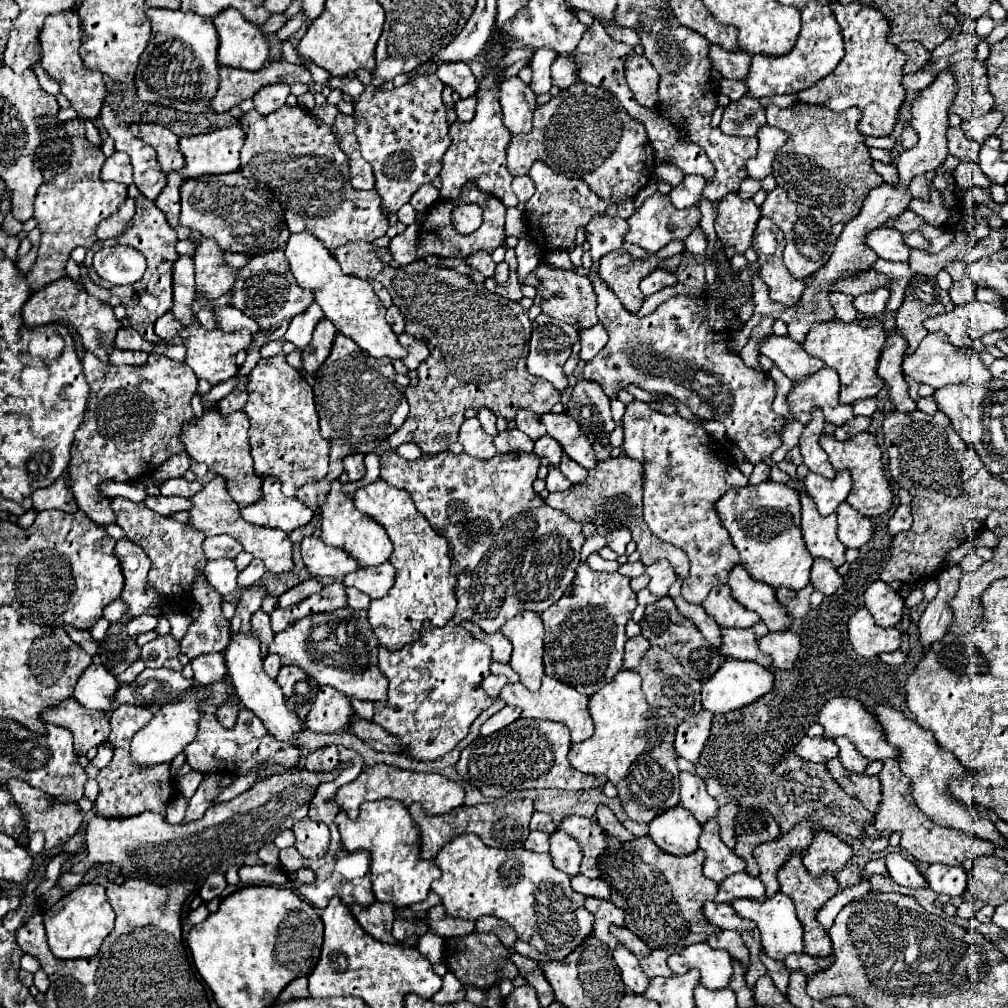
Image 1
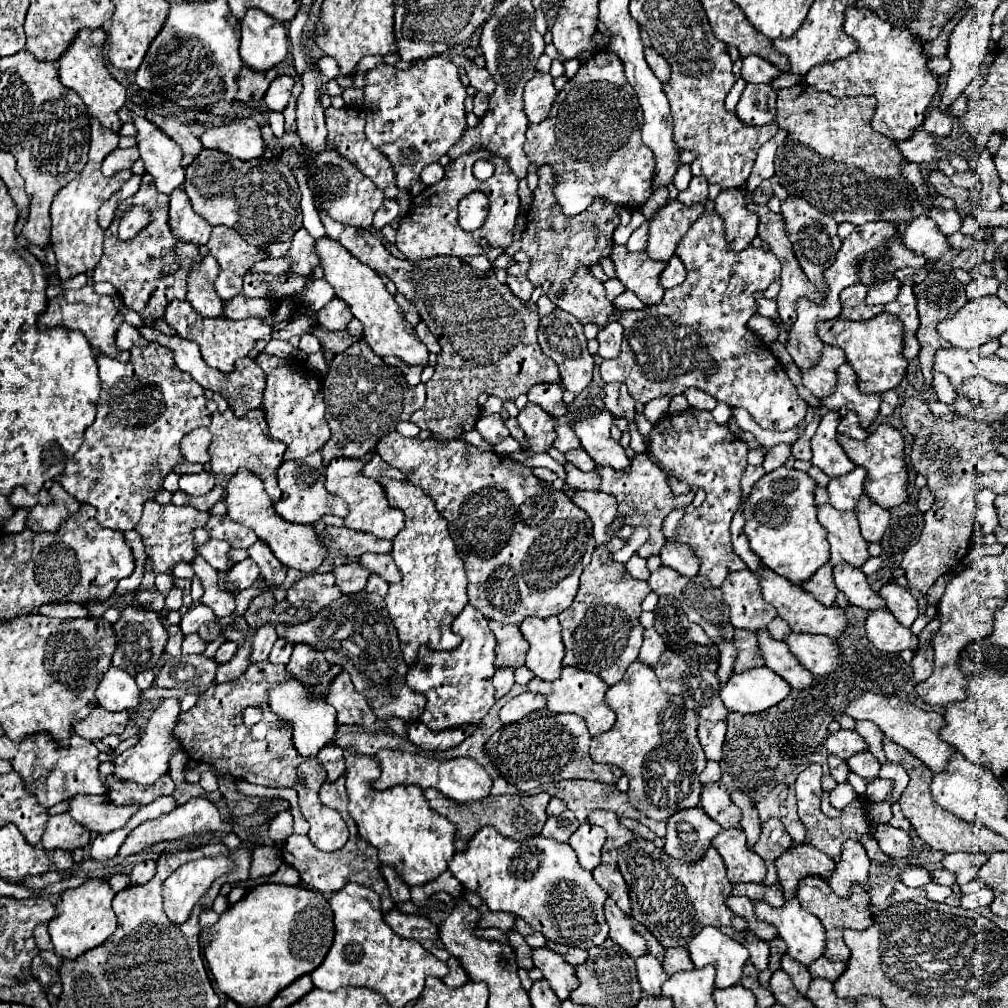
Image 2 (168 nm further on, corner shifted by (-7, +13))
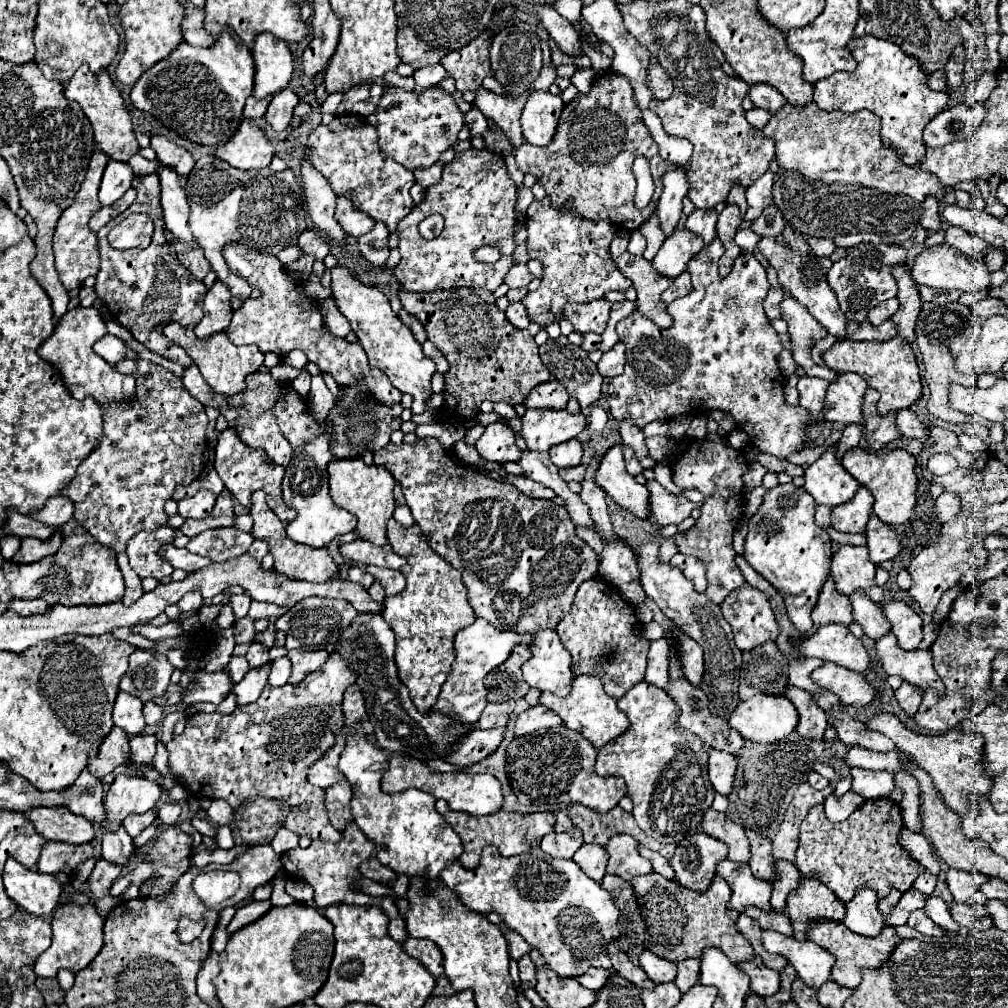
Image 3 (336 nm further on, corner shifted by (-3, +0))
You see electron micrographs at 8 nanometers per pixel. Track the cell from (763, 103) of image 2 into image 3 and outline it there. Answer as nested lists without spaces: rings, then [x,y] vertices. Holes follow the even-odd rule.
[[[759,107],[747,111],[747,121],[749,121],[753,127],[757,127],[757,129],[763,129],[769,119],[771,119],[769,111],[763,111],[763,109],[759,109]]]

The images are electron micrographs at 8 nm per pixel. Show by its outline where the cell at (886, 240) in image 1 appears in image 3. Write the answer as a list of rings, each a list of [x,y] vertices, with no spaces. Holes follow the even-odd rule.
[[[937,245],[931,249],[923,249],[923,253],[917,257],[913,269],[913,279],[919,285],[935,287],[935,289],[947,289],[947,291],[963,291],[963,293],[977,293],[991,287],[991,271],[983,261],[969,261],[961,251],[949,247],[949,245]]]

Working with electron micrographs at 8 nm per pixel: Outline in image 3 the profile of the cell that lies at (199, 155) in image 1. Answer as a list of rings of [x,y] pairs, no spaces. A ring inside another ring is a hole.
[[[243,121],[233,139],[219,147],[215,155],[237,169],[263,169],[269,167],[275,149],[255,123]]]

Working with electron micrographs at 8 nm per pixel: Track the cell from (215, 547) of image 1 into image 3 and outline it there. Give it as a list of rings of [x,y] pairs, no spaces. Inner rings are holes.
[[[229,527],[229,529],[203,531],[197,537],[193,537],[185,549],[195,555],[209,557],[211,561],[229,561],[233,557],[247,553],[251,543],[253,537],[249,533]]]

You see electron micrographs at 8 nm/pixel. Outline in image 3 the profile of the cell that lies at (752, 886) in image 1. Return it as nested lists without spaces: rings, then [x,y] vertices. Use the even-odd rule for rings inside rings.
[[[749,907],[745,913],[749,917],[753,917],[763,929],[771,929],[771,931],[777,931],[777,933],[793,937],[793,927],[791,927],[791,921],[787,919],[785,913],[777,913],[777,911],[765,913],[765,911],[757,909],[757,907]]]

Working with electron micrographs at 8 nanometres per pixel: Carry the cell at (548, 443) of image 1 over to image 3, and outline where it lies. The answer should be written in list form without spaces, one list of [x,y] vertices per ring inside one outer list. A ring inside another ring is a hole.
[[[569,439],[565,443],[559,443],[555,447],[551,447],[551,461],[563,469],[563,467],[575,467],[581,463],[581,457],[583,457],[583,447],[577,439]]]

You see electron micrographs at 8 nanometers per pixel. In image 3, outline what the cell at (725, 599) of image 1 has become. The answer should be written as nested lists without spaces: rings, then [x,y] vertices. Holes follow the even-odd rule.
[[[749,583],[727,595],[719,607],[741,651],[751,651],[761,643],[777,639],[779,629],[767,597]]]

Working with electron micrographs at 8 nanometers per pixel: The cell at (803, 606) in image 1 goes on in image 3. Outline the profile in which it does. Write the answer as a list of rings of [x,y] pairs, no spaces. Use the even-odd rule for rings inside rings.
[[[829,577],[827,583],[823,585],[823,591],[821,591],[821,595],[819,595],[819,601],[817,601],[817,605],[815,605],[813,613],[811,613],[811,619],[813,619],[814,625],[807,635],[813,633],[819,625],[841,623],[841,625],[849,627],[851,623],[855,623],[849,597],[841,595],[841,593],[835,589],[835,583],[833,583],[831,577]]]

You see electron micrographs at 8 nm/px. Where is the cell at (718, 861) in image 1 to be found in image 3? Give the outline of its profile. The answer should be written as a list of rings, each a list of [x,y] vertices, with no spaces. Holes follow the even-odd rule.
[[[725,859],[717,867],[717,875],[723,877],[733,891],[727,903],[729,909],[739,913],[743,913],[747,907],[759,907],[765,913],[771,911],[771,905],[769,905],[771,883],[755,879],[747,863],[733,863]]]

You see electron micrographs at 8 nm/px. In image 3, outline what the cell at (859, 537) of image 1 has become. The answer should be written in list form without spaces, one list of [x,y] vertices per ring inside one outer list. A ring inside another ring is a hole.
[[[871,515],[865,535],[867,535],[869,559],[875,565],[889,561],[901,553],[901,543],[897,539],[895,529],[891,525],[885,525],[877,515]]]

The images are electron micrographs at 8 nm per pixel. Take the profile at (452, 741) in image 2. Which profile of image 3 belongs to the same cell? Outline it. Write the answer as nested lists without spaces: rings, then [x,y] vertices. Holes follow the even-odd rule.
[[[493,727],[487,731],[481,731],[481,729],[471,731],[469,735],[465,735],[461,741],[457,741],[451,747],[451,755],[447,757],[447,761],[459,767],[467,767],[487,759],[491,753],[497,751],[501,741],[505,739],[505,731],[507,731],[505,727]]]

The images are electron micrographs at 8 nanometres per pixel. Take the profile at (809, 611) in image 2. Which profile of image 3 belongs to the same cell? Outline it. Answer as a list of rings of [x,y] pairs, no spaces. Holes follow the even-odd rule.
[[[829,623],[819,627],[815,635],[807,641],[793,641],[797,649],[805,653],[805,657],[821,657],[825,661],[837,663],[851,671],[865,673],[869,669],[869,653],[863,643],[843,625]]]

